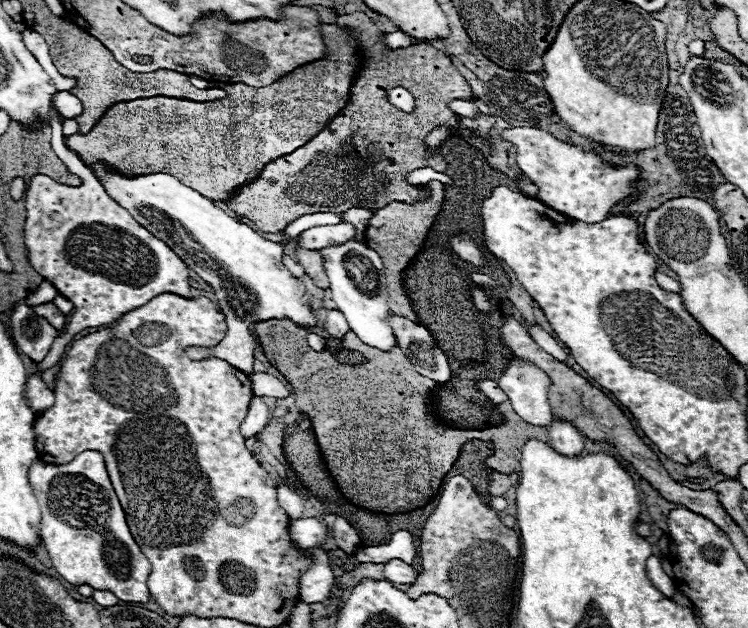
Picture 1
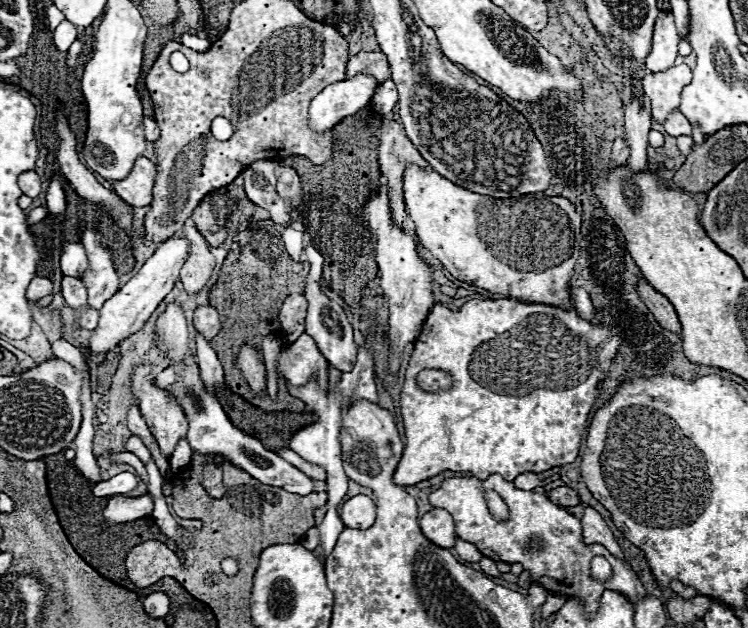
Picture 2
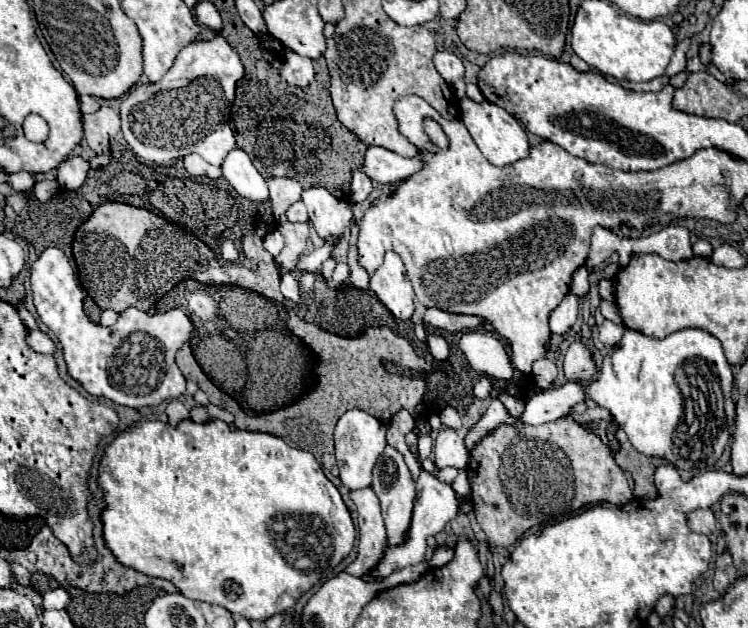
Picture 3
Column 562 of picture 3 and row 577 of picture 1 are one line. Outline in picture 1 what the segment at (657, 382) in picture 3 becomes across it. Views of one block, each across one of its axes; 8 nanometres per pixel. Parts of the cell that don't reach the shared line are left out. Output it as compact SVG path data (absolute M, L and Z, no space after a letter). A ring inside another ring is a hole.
M390 560L384 564L384 578L388 582L396 582L396 584L412 584L416 580L416 570L402 562L402 560Z

